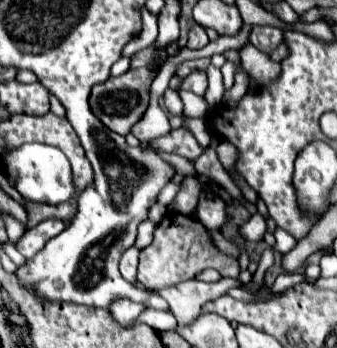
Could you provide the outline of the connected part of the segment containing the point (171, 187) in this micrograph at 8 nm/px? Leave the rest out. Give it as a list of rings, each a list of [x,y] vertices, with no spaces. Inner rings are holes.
[[[169,182],[161,192],[159,192],[159,196],[157,196],[157,202],[161,202],[161,204],[171,204],[171,200],[175,198],[175,194],[177,194],[177,190],[179,190],[179,186],[177,184],[173,184],[173,182]]]

